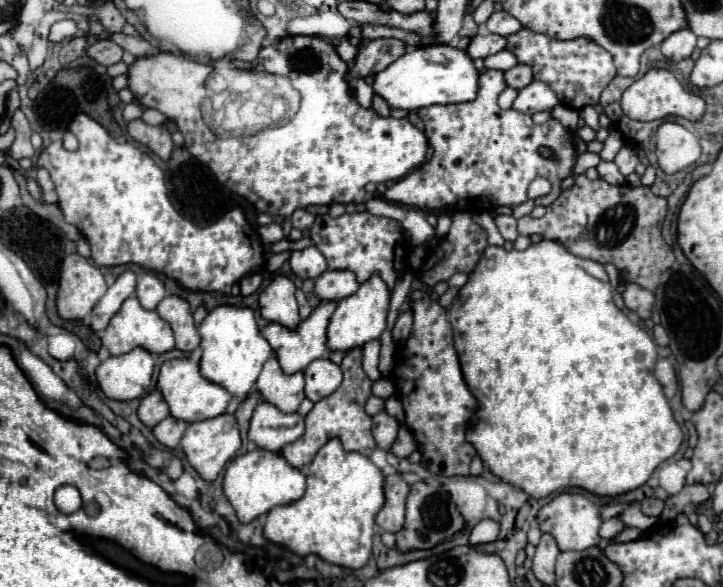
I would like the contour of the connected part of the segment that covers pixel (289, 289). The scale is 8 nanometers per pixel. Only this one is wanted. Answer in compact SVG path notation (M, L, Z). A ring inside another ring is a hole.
M276 277L258 297L260 315L270 323L284 325L286 329L298 329L300 315L294 291L296 285L288 277Z

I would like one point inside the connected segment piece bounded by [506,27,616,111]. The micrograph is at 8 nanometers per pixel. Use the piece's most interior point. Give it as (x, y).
(577, 71)

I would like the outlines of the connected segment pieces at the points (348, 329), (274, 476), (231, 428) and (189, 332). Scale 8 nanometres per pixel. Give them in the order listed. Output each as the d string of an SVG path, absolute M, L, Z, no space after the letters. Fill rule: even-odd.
M372 275L366 283L360 285L360 289L354 295L338 301L336 311L328 323L328 351L348 351L362 347L372 339L378 339L386 329L388 303L390 291L386 283L380 279L380 275Z
M256 449L232 459L224 473L224 495L234 507L240 523L250 523L276 505L290 505L298 501L304 495L304 489L306 477L300 473L300 469L290 467L280 453L270 453L264 449Z
M218 415L214 419L190 423L182 437L182 451L188 459L188 463L198 471L198 475L204 481L214 481L220 475L220 471L224 469L224 465L236 455L240 445L242 445L242 441L240 441L238 423L236 423L234 415Z
M164 297L160 301L160 305L156 307L156 313L160 315L160 319L164 319L172 325L174 339L176 339L176 349L180 349L184 353L190 353L198 347L198 343L200 343L198 329L194 327L192 313L190 313L188 303L184 299Z

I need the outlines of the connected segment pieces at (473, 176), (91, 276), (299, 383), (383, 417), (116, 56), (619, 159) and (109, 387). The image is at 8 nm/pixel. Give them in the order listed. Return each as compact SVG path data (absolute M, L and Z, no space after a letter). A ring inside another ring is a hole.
M488 69L488 71L482 71L482 73L480 73L480 81L478 81L478 95L476 95L476 99L474 99L474 101L468 101L468 103L456 103L456 105L430 105L430 107L418 109L418 117L420 117L420 119L424 121L424 125L426 125L426 137L428 137L428 143L432 145L434 153L432 153L430 161L426 161L424 165L416 167L416 169L414 169L412 173L408 173L404 179L400 179L400 181L392 183L392 187L388 187L388 191L384 193L384 197L386 197L390 203L416 207L416 209L422 209L422 211L428 211L428 213L432 213L432 211L440 211L442 207L452 207L452 205L454 205L454 207L462 207L462 209L464 209L464 207L494 209L494 207L500 207L500 205L506 205L506 207L516 207L516 205L522 205L522 203L526 201L526 189L528 189L530 181L532 181L532 179L536 179L536 177L546 177L546 179L550 179L552 187L556 189L556 193L550 193L554 199L550 199L550 195L548 195L548 197L542 197L542 199L540 199L542 203L536 203L536 205L542 205L542 207L552 205L552 203L558 199L558 195L562 193L560 183L562 183L566 177L570 177L570 175L574 173L574 165L576 165L576 151L572 149L572 135L570 135L570 131L568 131L568 129L566 129L560 121L556 121L556 119L548 119L546 123L536 125L536 123L532 123L530 115L526 115L526 113L518 113L518 111L514 111L514 109L510 109L510 111L502 111L502 109L498 107L498 103L496 103L496 99L498 99L498 95L500 95L500 91L502 91L502 89L506 89L506 83L504 83L504 73L502 73L502 71L492 71L492 69ZM538 147L550 147L550 149L554 149L554 151L556 151L556 161L560 161L560 163L556 163L556 161L552 161L552 159L544 159L544 157L540 157L540 155L538 155Z
M78 253L66 255L56 295L58 315L66 321L84 319L106 293L106 289L104 275L96 265Z
M270 357L262 367L256 389L264 401L276 405L282 413L294 413L304 399L304 377L302 373L284 375L276 357Z
M386 411L378 413L374 417L372 435L374 435L374 439L376 439L376 443L378 443L380 449L390 451L392 443L396 441L396 435L398 435L398 421L394 417L390 417Z
M100 39L100 41L96 41L96 43L92 43L88 49L86 49L86 53L88 53L88 57L90 59L94 59L96 63L100 63L100 65L114 65L114 63L118 63L120 59L122 59L122 47L118 47L116 43L112 43L110 39Z
M624 145L624 147L618 151L618 155L614 157L614 163L618 165L618 169L620 169L622 175L634 173L634 167L638 165L638 153L636 153L636 149L630 147L630 145Z
M136 347L130 353L108 357L96 367L96 383L108 399L132 401L150 385L154 355Z

